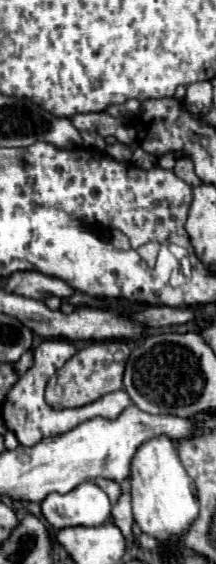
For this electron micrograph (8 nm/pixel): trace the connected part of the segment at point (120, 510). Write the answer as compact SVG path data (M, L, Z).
M124 480L122 484L122 498L118 500L118 504L112 508L112 518L114 518L114 524L122 530L122 534L126 536L126 540L130 540L130 534L132 534L132 524L134 524L134 516L132 516L132 502L130 502L130 482Z

